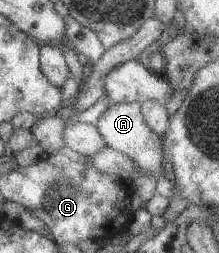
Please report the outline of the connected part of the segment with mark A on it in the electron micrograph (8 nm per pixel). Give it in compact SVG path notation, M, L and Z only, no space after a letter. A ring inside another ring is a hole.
M133 101L130 103L112 103L109 108L99 116L96 122L97 128L106 138L108 145L115 150L125 153L131 160L138 164L148 174L163 175L163 150L165 142L160 134L157 134L144 117L142 103Z

